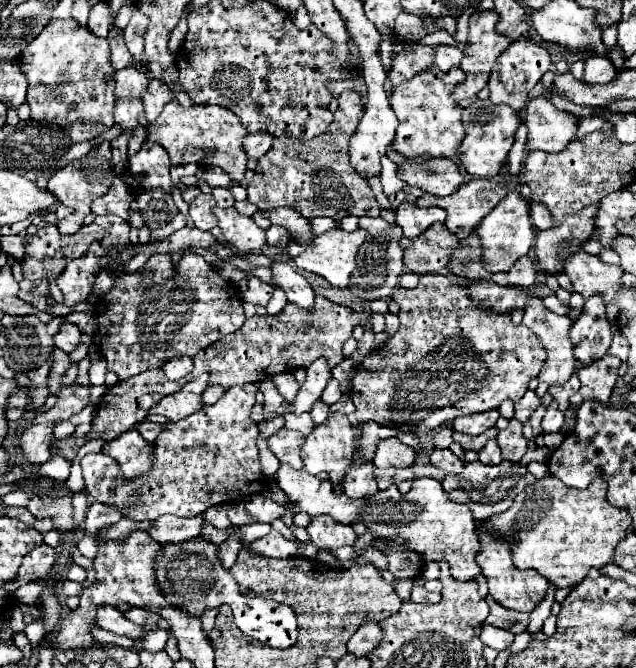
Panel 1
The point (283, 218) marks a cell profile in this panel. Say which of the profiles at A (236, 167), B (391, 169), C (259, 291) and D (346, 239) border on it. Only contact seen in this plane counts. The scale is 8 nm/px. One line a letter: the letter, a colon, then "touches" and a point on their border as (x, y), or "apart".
A: apart
B: apart
C: apart
D: touches (302, 243)

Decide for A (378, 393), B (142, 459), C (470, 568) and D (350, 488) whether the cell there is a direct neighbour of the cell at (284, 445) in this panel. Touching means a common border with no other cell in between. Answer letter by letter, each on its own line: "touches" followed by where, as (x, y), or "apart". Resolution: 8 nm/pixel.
A: apart
B: apart
C: touches (291, 466)
D: apart

